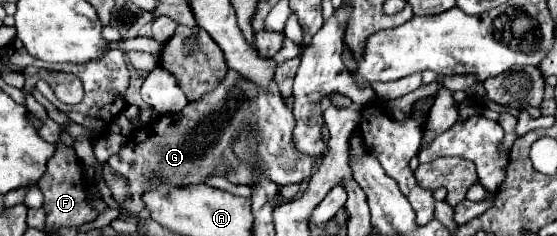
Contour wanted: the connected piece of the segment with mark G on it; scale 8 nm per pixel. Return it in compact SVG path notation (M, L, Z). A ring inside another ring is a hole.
M227 75L233 79L225 79L219 83L211 93L205 93L201 99L187 103L187 107L173 115L161 115L149 127L135 129L129 137L127 145L121 153L109 159L109 165L129 179L131 199L123 205L129 213L143 211L141 195L147 183L153 177L161 177L171 185L191 185L201 183L205 177L213 173L213 167L221 161L221 157L229 159L231 163L231 177L233 183L251 183L251 169L245 163L239 163L235 155L231 155L231 139L243 123L255 123L259 131L259 159L261 167L267 171L269 179L277 185L285 187L291 183L301 183L311 177L311 167L315 157L303 155L297 151L293 141L295 117L281 101L281 93L277 85L271 85L271 91L263 91L263 87L255 87L255 83L247 83L241 75Z

